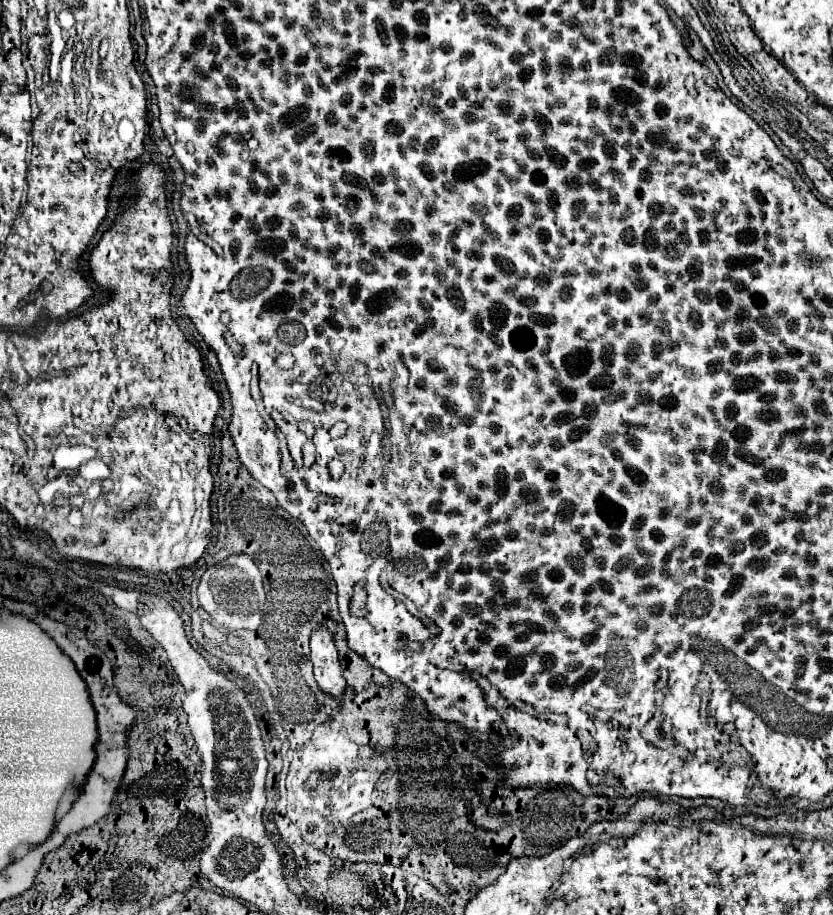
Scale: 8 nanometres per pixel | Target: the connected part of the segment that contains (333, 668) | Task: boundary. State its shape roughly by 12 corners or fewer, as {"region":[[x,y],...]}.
{"region":[[318,626],[310,636],[310,660],[318,686],[344,692],[334,634]]}

